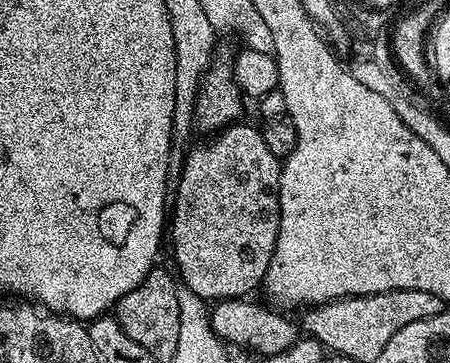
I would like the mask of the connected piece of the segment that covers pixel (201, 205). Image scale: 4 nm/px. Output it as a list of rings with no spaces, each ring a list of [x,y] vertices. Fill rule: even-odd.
[[[256,125],[223,126],[207,142],[191,145],[185,155],[182,174],[176,179],[178,191],[172,194],[172,213],[168,218],[168,250],[174,253],[181,285],[192,288],[207,300],[246,298],[266,281],[266,273],[280,232],[280,180],[282,162],[264,144]]]

